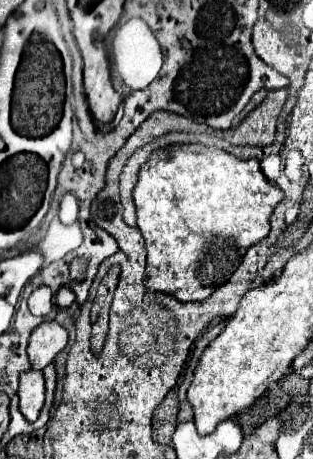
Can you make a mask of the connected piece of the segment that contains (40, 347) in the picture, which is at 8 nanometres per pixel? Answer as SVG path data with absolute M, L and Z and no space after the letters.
M43 321L35 327L27 345L27 355L33 369L45 369L55 355L65 349L67 337L67 331L57 321Z

